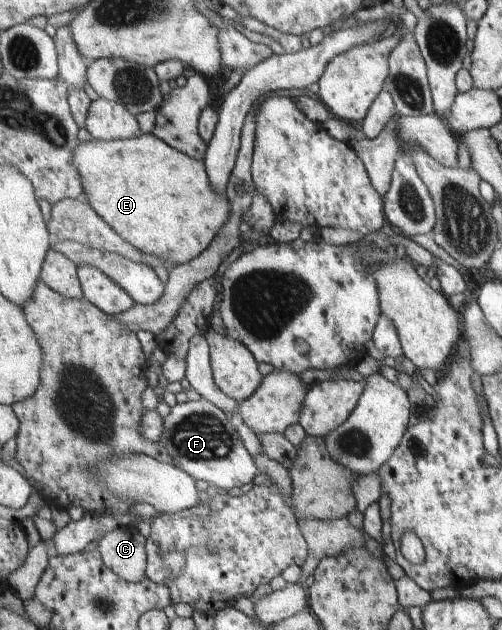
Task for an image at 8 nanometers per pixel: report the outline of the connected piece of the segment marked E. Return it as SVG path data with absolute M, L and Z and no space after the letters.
M142 132L138 137L118 141L92 139L80 142L72 154L72 162L80 172L84 201L126 242L169 267L188 264L200 257L232 218L231 199L227 192L220 194L215 190L202 158L180 152L153 133Z

